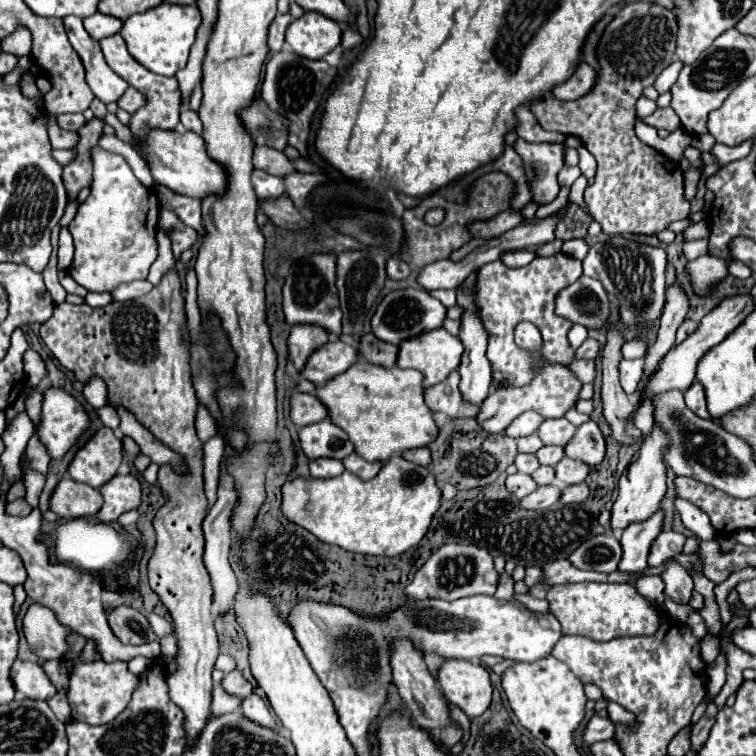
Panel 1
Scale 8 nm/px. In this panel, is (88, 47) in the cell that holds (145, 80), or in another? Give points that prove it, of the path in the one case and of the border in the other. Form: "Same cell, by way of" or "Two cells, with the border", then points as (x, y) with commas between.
Two cells, with the border (99, 41), (108, 66), (129, 85)

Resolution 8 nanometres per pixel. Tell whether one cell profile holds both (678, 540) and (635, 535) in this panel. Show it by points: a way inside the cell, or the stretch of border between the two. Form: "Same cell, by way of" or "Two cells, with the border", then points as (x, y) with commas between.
Two cells, with the border (649, 567), (647, 559), (650, 551), (650, 546), (652, 545), (652, 542), (658, 537), (658, 534), (661, 534), (665, 529)

